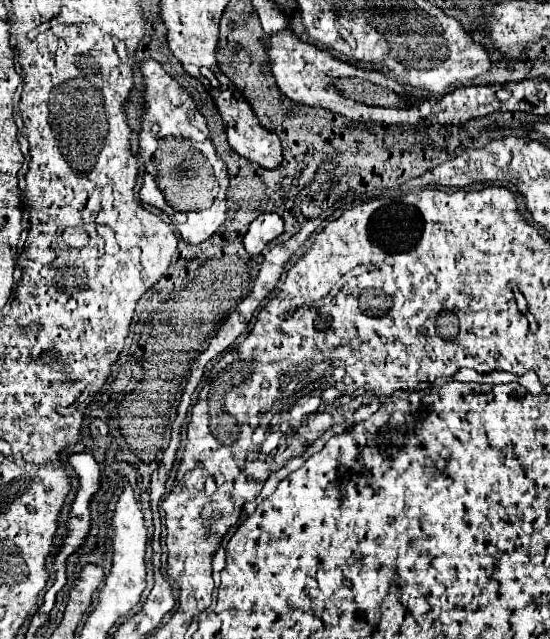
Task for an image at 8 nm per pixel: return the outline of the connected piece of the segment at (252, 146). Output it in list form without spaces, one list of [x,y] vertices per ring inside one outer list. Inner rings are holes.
[[[207,87],[213,101],[215,101],[215,107],[223,119],[223,125],[225,125],[225,135],[227,135],[227,143],[229,147],[243,159],[263,167],[263,169],[277,169],[279,163],[281,163],[281,149],[279,149],[279,137],[271,131],[267,131],[265,127],[261,127],[251,111],[249,105],[245,105],[245,99],[241,99],[241,95],[235,91],[235,89],[227,89],[225,93],[221,93],[219,89],[211,89]]]

